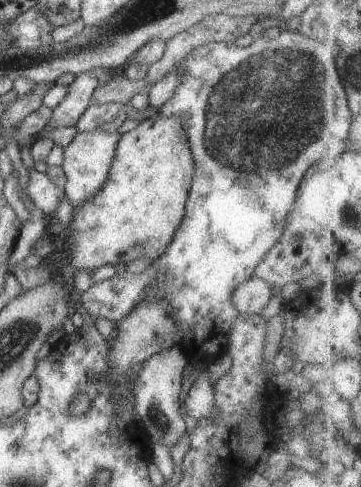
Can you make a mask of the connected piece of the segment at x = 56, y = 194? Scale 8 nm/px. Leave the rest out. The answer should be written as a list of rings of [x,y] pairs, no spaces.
[[[31,170],[29,180],[24,187],[30,197],[33,206],[37,206],[45,215],[53,213],[57,207],[57,201],[63,195],[60,190],[43,172]]]

